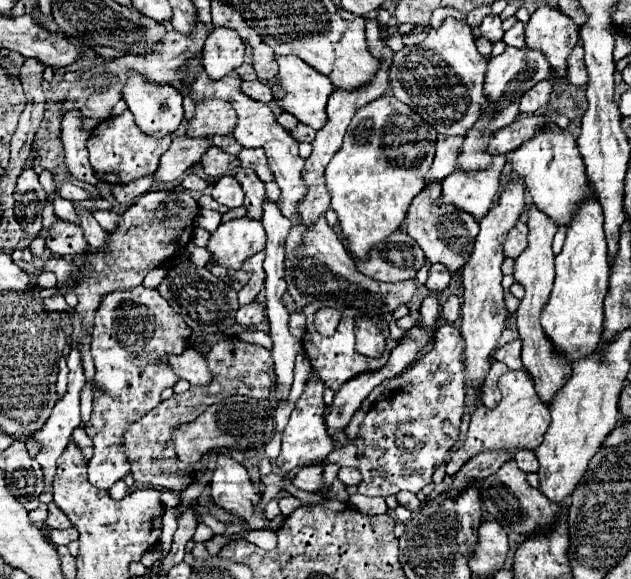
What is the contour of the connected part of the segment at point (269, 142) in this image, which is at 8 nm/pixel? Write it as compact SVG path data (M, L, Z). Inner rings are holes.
M204 68L200 70L200 76L196 78L196 84L192 84L192 96L196 96L196 100L200 98L222 98L228 100L232 104L232 108L238 114L238 130L234 132L234 138L238 142L242 142L244 148L264 148L266 156L268 156L268 164L272 168L274 180L280 186L282 194L278 198L278 208L280 212L292 222L292 224L300 224L300 214L298 214L298 204L304 200L306 196L306 184L302 180L302 168L304 168L304 160L298 156L298 142L290 136L290 132L286 132L278 122L276 116L272 112L272 108L268 104L260 104L256 100L248 100L248 96L244 96L240 92L240 76L234 72L222 80L210 80L208 74L204 72Z

